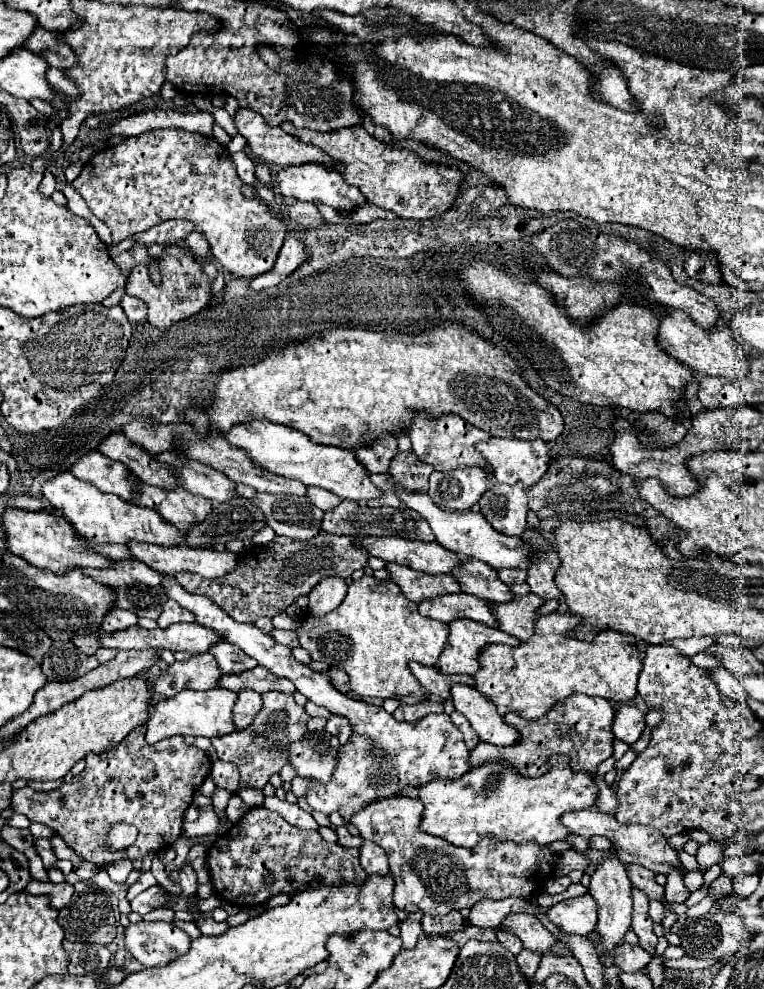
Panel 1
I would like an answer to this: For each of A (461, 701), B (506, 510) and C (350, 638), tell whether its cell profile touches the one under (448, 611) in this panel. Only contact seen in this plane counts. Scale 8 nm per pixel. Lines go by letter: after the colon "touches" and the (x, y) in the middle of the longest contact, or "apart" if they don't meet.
A: apart
B: apart
C: touches (430, 617)

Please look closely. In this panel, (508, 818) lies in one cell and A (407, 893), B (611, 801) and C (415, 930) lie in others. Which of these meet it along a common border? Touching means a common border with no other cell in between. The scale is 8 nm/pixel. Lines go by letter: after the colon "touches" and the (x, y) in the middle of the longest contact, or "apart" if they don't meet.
A: touches (477, 842)
B: touches (597, 789)
C: apart

